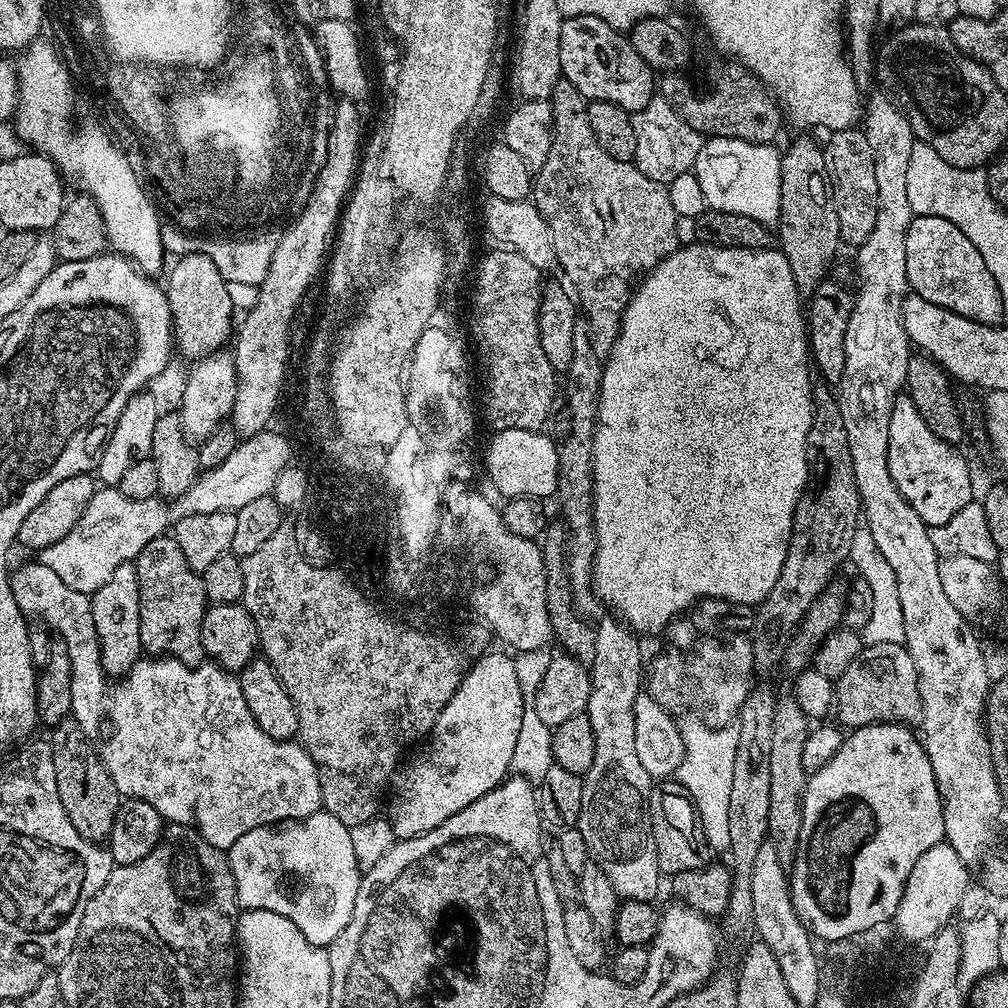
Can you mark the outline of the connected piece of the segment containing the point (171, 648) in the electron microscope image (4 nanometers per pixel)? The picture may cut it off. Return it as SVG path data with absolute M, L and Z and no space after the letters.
M165 534L146 542L135 561L140 579L140 643L152 658L180 660L195 666L205 659L202 644L202 622L210 601L201 573L186 562L182 546L171 535Z

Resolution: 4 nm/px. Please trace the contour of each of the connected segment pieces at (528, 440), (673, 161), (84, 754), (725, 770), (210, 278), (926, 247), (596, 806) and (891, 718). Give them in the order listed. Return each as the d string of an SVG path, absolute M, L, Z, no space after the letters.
M502 430L493 435L488 444L488 453L484 456L484 464L488 467L488 476L492 484L504 495L534 496L545 498L557 491L559 482L559 447L551 435L537 430Z
M653 98L642 111L633 115L632 125L636 139L634 163L646 178L666 186L678 178L678 174L693 171L702 145L702 133L691 128L667 100Z
M66 719L55 725L51 732L54 770L62 807L74 824L74 830L78 830L82 838L93 842L107 841L122 803L121 794L114 786L114 778L108 773L98 748L88 741L91 740L89 733L79 722Z
M687 718L679 721L680 734L684 743L684 757L680 763L678 783L684 787L685 792L692 797L693 804L700 818L704 830L704 837L708 839L708 846L713 850L728 850L730 848L730 786L734 782L734 756L736 754L737 729L711 728L703 724L703 719Z
M192 252L188 256L181 256L175 261L172 268L172 277L166 283L168 294L168 305L172 311L172 335L174 337L174 348L177 353L189 356L189 361L195 362L203 360L204 357L219 352L229 343L234 332L234 320L232 324L232 296L230 285L222 278L218 266L208 256L203 256L201 252Z
M913 215L910 230L906 230L906 278L909 289L926 298L926 302L934 302L979 324L1005 323L1002 294L994 274L990 274L990 266L986 266L978 246L946 218Z
M616 618L611 619L595 625L596 649L594 662L590 665L592 689L586 709L590 726L594 726L594 762L582 777L582 810L575 827L579 828L582 838L586 838L589 857L596 858L600 868L606 870L616 895L624 900L651 903L656 898L662 873L658 866L658 846L654 846L652 816L648 813L654 778L646 774L634 746L634 702L642 692L640 644L636 641L639 640L637 633L627 624Z
M870 644L861 651L859 660L850 665L840 677L834 688L834 696L840 702L841 725L849 724L855 730L866 724L903 724L916 726L921 723L924 714L924 703L920 697L920 675L914 658L903 644Z

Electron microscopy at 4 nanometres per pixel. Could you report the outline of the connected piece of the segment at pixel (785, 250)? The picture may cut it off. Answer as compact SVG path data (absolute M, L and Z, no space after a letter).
M800 135L804 136L792 141L786 152L784 150L781 155L781 208L778 244L780 251L790 264L796 288L801 297L810 298L814 290L827 277L827 265L842 241L838 216L836 211L830 207L823 147L818 146L808 137L811 135Z

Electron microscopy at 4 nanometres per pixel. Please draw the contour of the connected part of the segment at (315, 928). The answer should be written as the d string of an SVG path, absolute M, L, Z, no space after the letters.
M326 811L316 812L305 820L285 820L279 824L269 824L255 828L226 852L228 864L234 874L236 883L236 900L241 909L261 908L274 914L282 914L306 937L311 944L331 946L346 930L350 914L354 914L354 898L358 898L361 870L354 858L354 846L350 842L348 828L338 818Z

